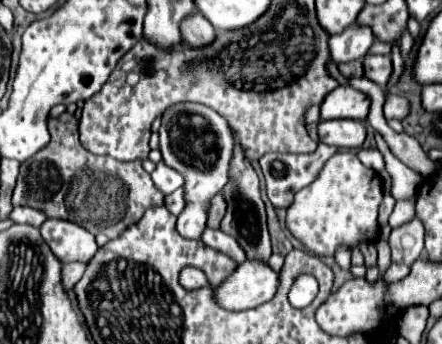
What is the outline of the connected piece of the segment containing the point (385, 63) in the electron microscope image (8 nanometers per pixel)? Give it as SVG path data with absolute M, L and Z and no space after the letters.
M366 55L364 57L364 77L386 87L392 75L392 61L388 55Z

